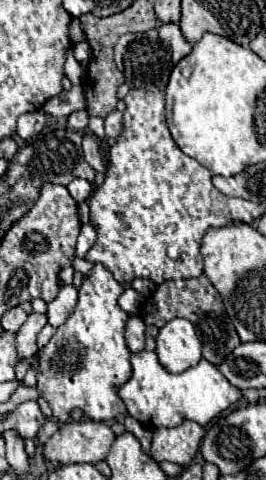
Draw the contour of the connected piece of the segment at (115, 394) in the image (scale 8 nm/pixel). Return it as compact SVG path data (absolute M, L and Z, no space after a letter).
M95 265L91 275L83 281L79 289L79 301L75 311L69 315L69 319L57 327L57 333L51 337L51 341L39 349L37 353L37 389L41 397L51 405L53 409L53 421L55 423L67 423L71 419L73 409L81 409L83 415L91 421L113 421L117 415L125 415L125 403L119 397L119 387L129 381L131 377L131 351L125 343L123 331L127 323L127 313L117 305L119 295L123 293L123 287L103 269L101 265Z

